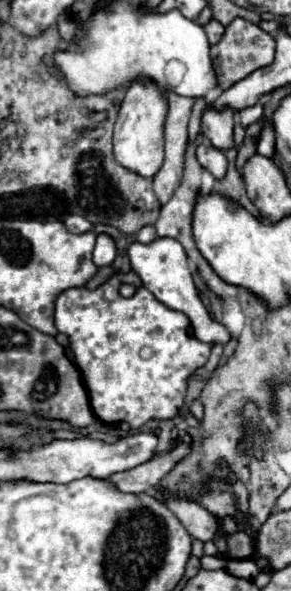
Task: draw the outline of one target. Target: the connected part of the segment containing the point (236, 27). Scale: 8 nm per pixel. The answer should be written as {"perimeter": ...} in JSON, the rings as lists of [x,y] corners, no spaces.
{"perimeter":[[[235,19],[225,27],[225,33],[221,37],[219,43],[211,45],[211,59],[213,59],[213,67],[219,79],[219,87],[225,91],[227,87],[233,87],[237,81],[245,79],[247,75],[251,75],[255,69],[265,67],[273,61],[275,55],[275,39],[273,35],[265,33],[263,29],[259,29],[257,25],[245,21],[245,19]]]}

